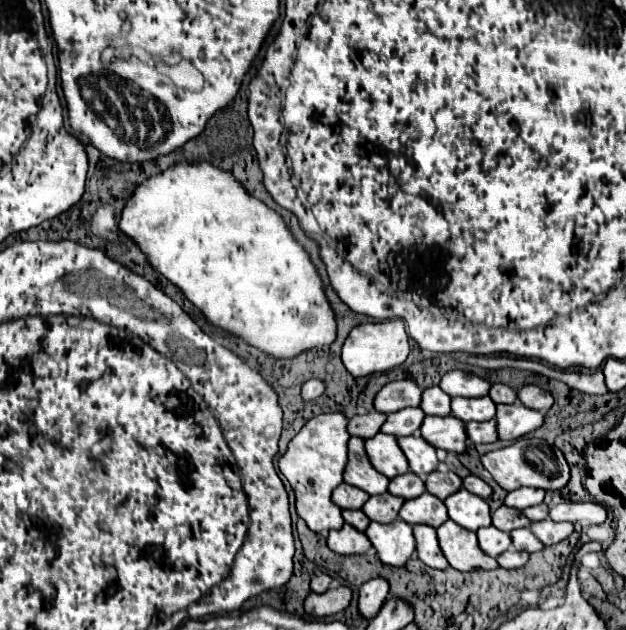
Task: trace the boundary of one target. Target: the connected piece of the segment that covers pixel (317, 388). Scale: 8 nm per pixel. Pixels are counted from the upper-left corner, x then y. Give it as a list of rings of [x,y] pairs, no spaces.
[[[310,379],[302,385],[302,399],[304,401],[314,401],[324,393],[324,383],[318,379]]]

